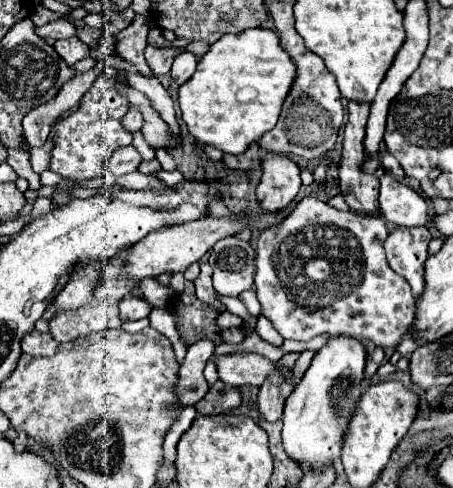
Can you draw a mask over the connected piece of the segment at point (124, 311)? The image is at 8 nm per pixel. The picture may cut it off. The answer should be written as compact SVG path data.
M132 293L120 301L120 319L122 321L138 321L142 317L148 317L150 311L152 311L152 307L144 299L140 299Z

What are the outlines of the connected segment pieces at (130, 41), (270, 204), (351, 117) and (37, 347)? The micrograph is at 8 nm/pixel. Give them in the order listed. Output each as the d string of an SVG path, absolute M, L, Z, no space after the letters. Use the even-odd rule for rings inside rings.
M134 15L134 21L116 35L116 54L131 64L142 75L152 75L145 57L146 35L148 35L148 21L144 15Z
M266 153L262 161L262 181L256 189L258 201L266 211L284 209L296 197L300 185L300 171L292 159Z
M348 103L348 123L344 129L344 151L338 163L338 181L340 181L340 191L344 195L344 201L350 205L352 211L358 213L370 213L374 215L378 209L378 183L380 179L374 173L364 173L364 135L366 135L366 121L368 121L368 111L370 105L358 105L358 103Z
M30 331L24 335L22 339L22 349L24 353L30 353L30 355L40 355L40 357L50 357L58 351L58 341L50 335L50 333L40 333L40 331Z

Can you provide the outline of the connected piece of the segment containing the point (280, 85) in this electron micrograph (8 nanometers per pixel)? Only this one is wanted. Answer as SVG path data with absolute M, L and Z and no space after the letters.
M258 27L234 35L228 33L198 61L192 79L180 85L178 105L182 121L198 143L240 155L276 125L294 75L296 65L280 47L274 31Z

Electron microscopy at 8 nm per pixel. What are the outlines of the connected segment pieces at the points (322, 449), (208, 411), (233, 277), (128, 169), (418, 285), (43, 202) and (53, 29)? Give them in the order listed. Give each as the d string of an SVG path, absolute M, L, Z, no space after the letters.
M332 337L312 359L302 381L296 385L284 407L282 441L290 459L308 465L312 471L324 471L342 455L348 423L362 397L366 349L358 339Z
M218 381L210 387L208 395L204 395L204 399L196 403L196 411L200 415L220 415L238 405L240 405L240 391L236 387L232 389L226 383Z
M224 237L210 251L210 267L214 271L214 289L220 295L238 297L254 283L254 249L238 237Z
M126 145L118 151L114 151L110 155L110 159L106 161L106 175L124 175L124 173L132 173L138 169L138 165L142 163L142 155L136 151L134 145Z
M386 223L388 237L384 241L386 259L390 267L408 279L414 299L422 299L424 291L424 263L428 259L428 243L432 239L426 227L394 227Z
M40 197L36 203L34 203L34 209L32 209L32 219L38 219L38 217L42 217L42 215L46 215L46 213L50 213L52 211L52 201L48 197Z
M52 21L44 27L38 27L38 35L40 37L54 37L54 39L70 39L74 37L78 31L78 27L70 21Z

